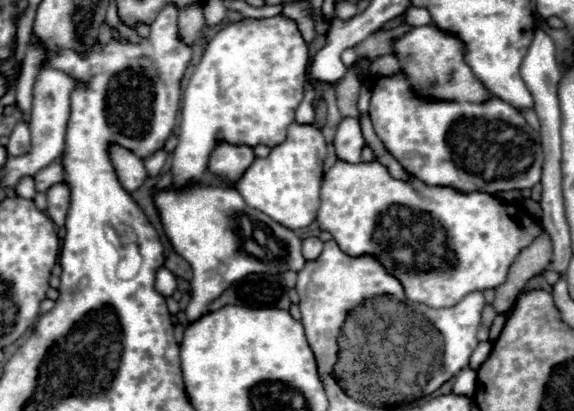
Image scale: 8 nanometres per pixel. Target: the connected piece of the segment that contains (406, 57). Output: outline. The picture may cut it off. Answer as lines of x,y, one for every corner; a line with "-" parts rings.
434,24
412,28
406,36
394,42
396,58
402,64
402,72
412,80
414,90
424,98
434,100
468,100
468,102
482,102
488,98
488,90
484,84
472,74
466,66
462,52
464,46
458,38
440,32

